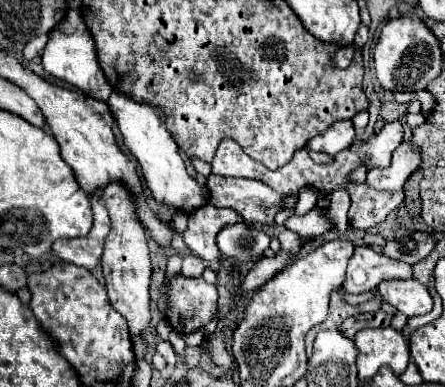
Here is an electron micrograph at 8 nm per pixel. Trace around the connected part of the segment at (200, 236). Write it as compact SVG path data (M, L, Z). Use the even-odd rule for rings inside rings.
M207 203L189 215L189 225L183 231L183 241L197 257L201 257L211 267L217 267L221 261L221 251L217 251L215 235L223 225L237 221L241 221L241 217L233 209L217 209Z

